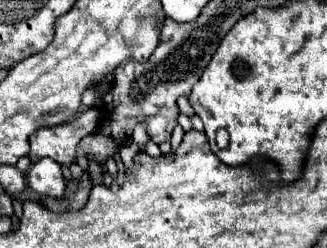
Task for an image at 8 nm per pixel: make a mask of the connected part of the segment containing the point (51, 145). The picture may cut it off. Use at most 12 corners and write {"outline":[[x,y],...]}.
{"outline":[[89,108],[77,120],[31,134],[31,162],[71,164],[77,144],[99,124]]}

